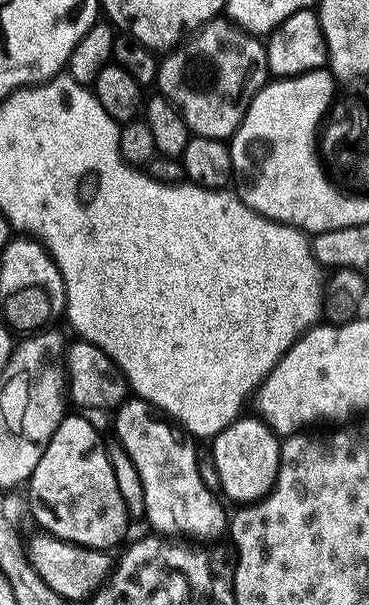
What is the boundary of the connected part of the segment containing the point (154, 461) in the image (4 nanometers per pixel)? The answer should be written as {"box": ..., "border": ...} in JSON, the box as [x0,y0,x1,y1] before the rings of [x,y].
{"box":[114,396,230,544],"border":[[[135,396],[123,402],[115,411],[114,417],[115,441],[120,442],[126,452],[130,452],[130,460],[138,470],[144,488],[143,513],[156,529],[153,531],[160,536],[171,536],[176,540],[195,540],[200,544],[215,543],[212,541],[223,534],[225,537],[230,526],[229,511],[224,511],[225,503],[214,491],[206,488],[206,484],[202,484],[202,476],[198,476],[196,463],[198,446],[188,431],[154,404]]]}

